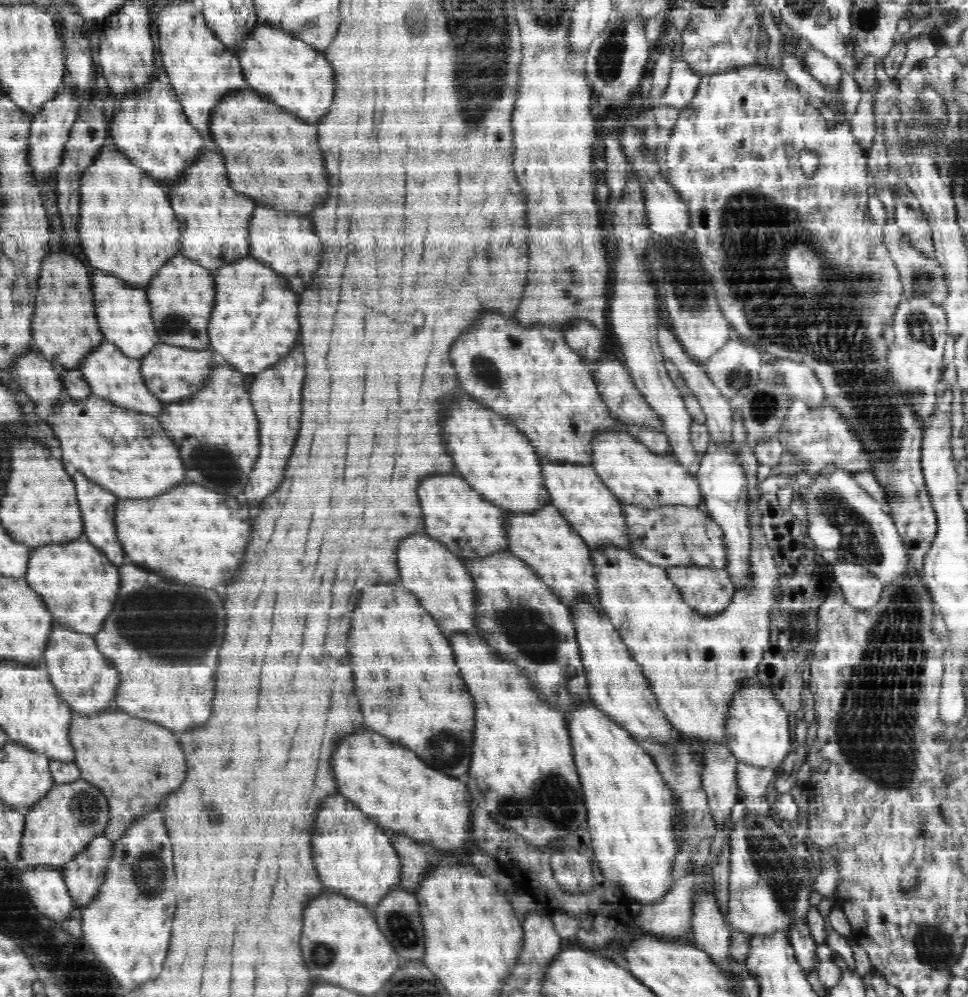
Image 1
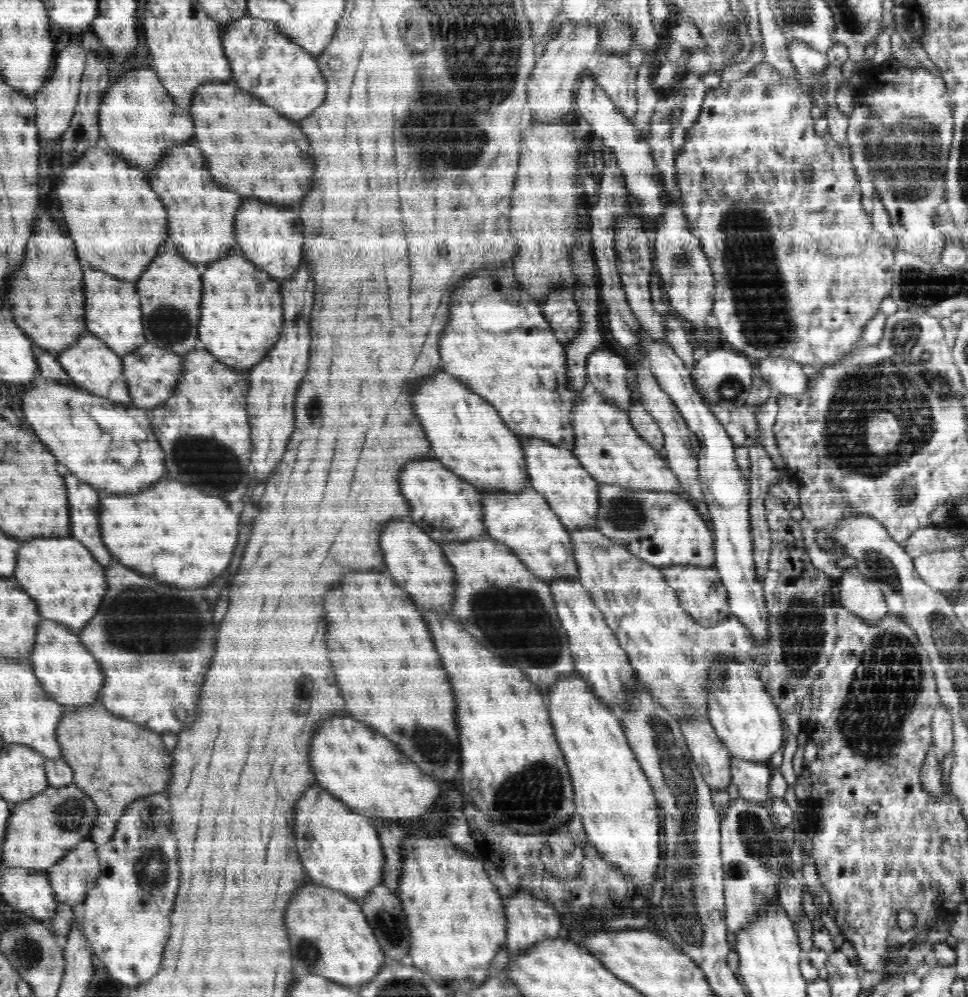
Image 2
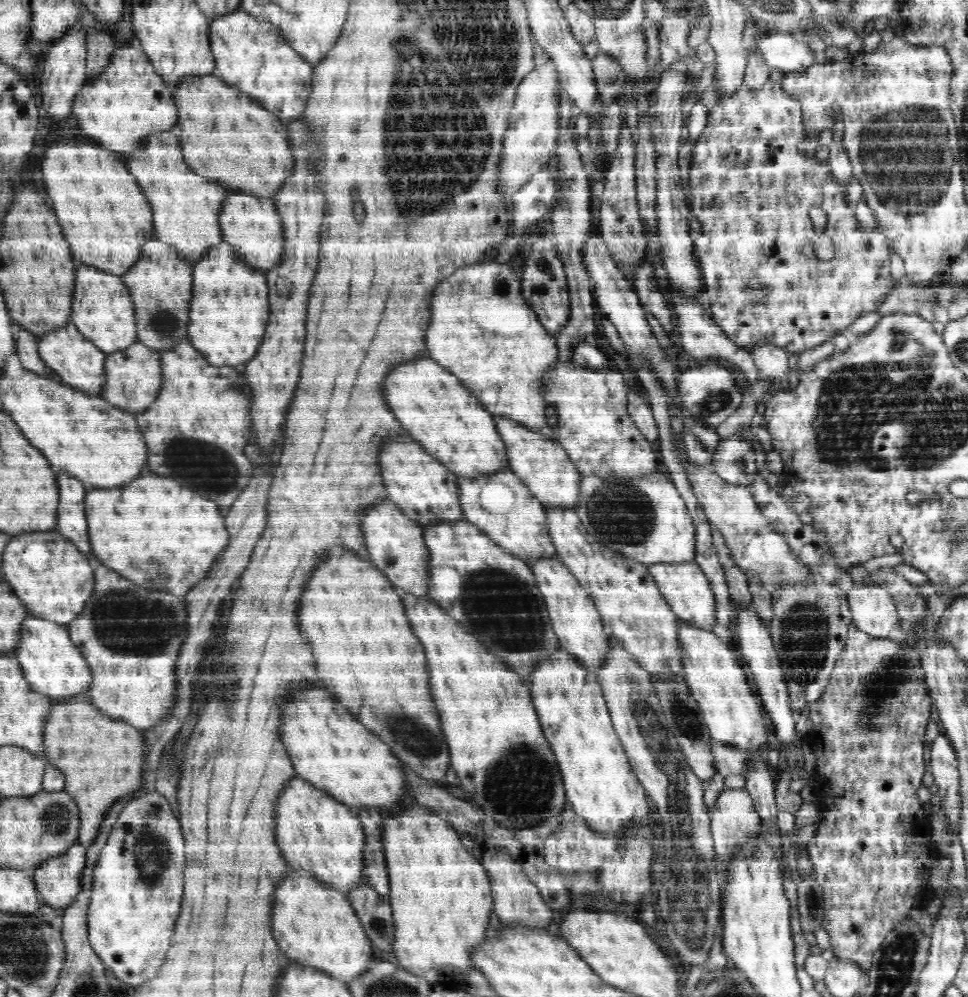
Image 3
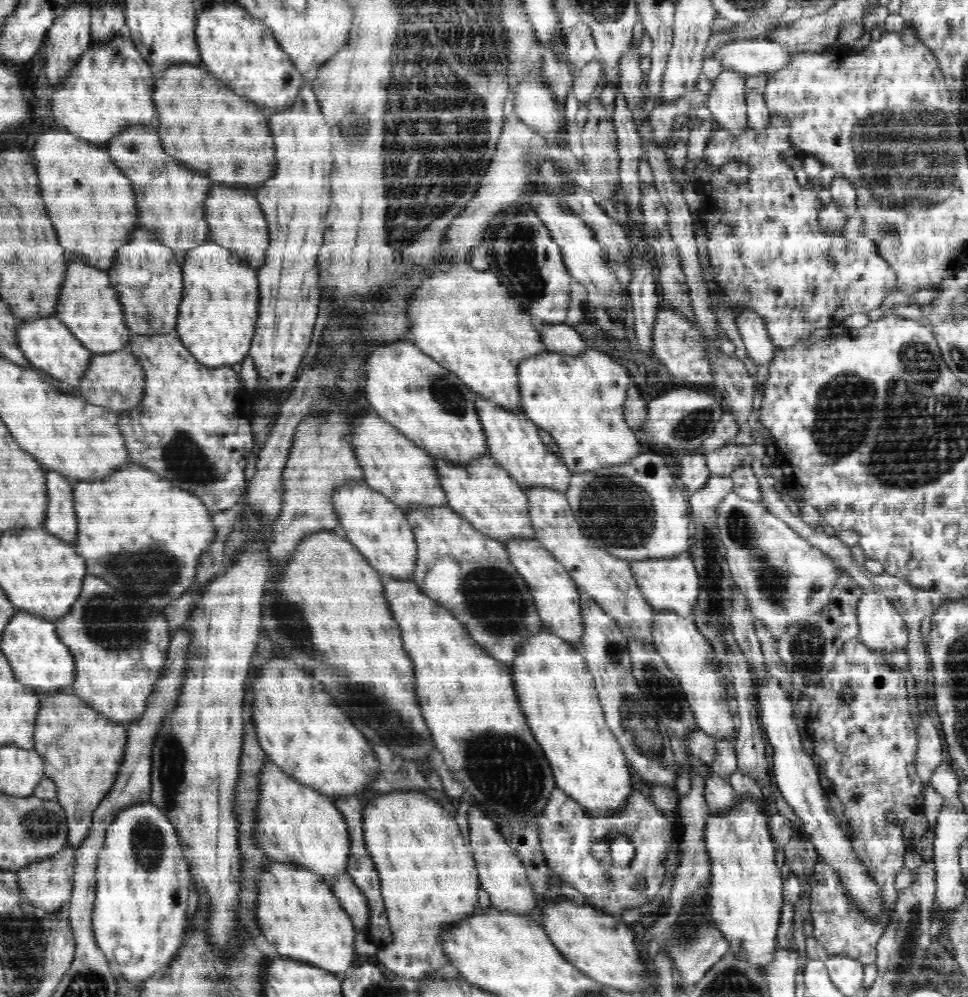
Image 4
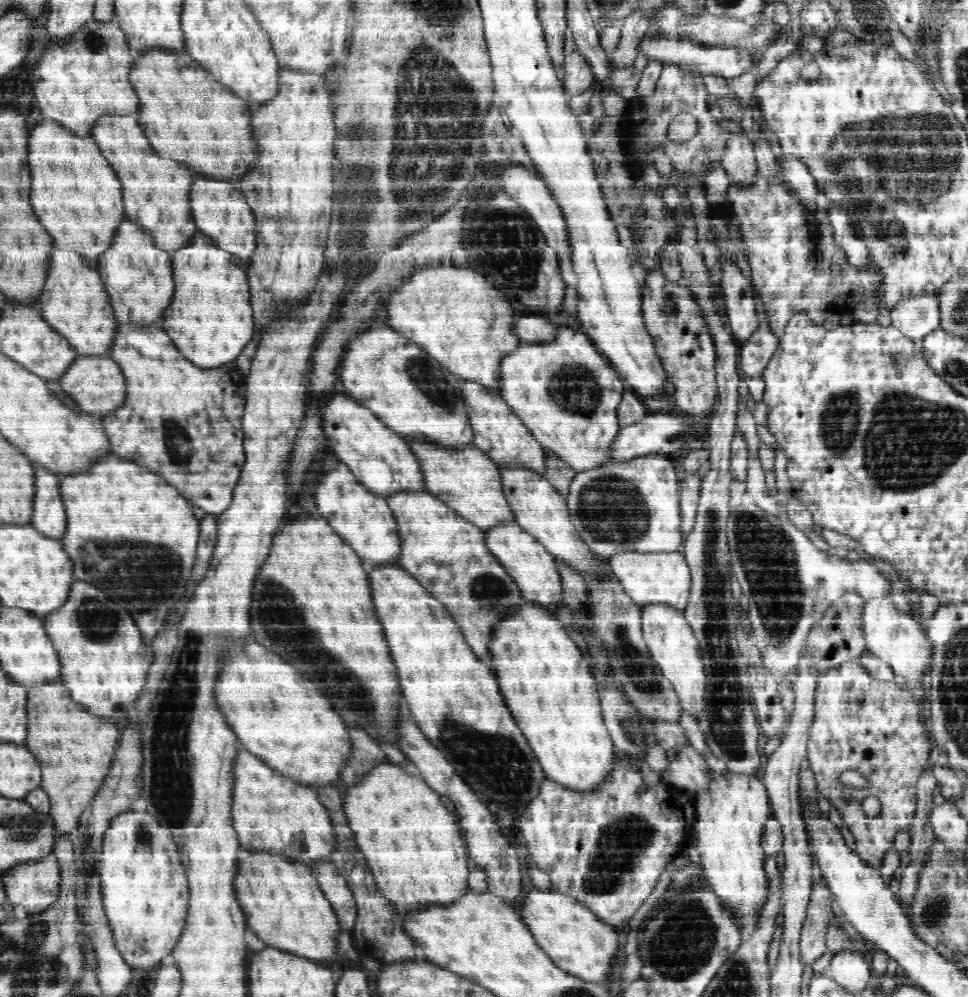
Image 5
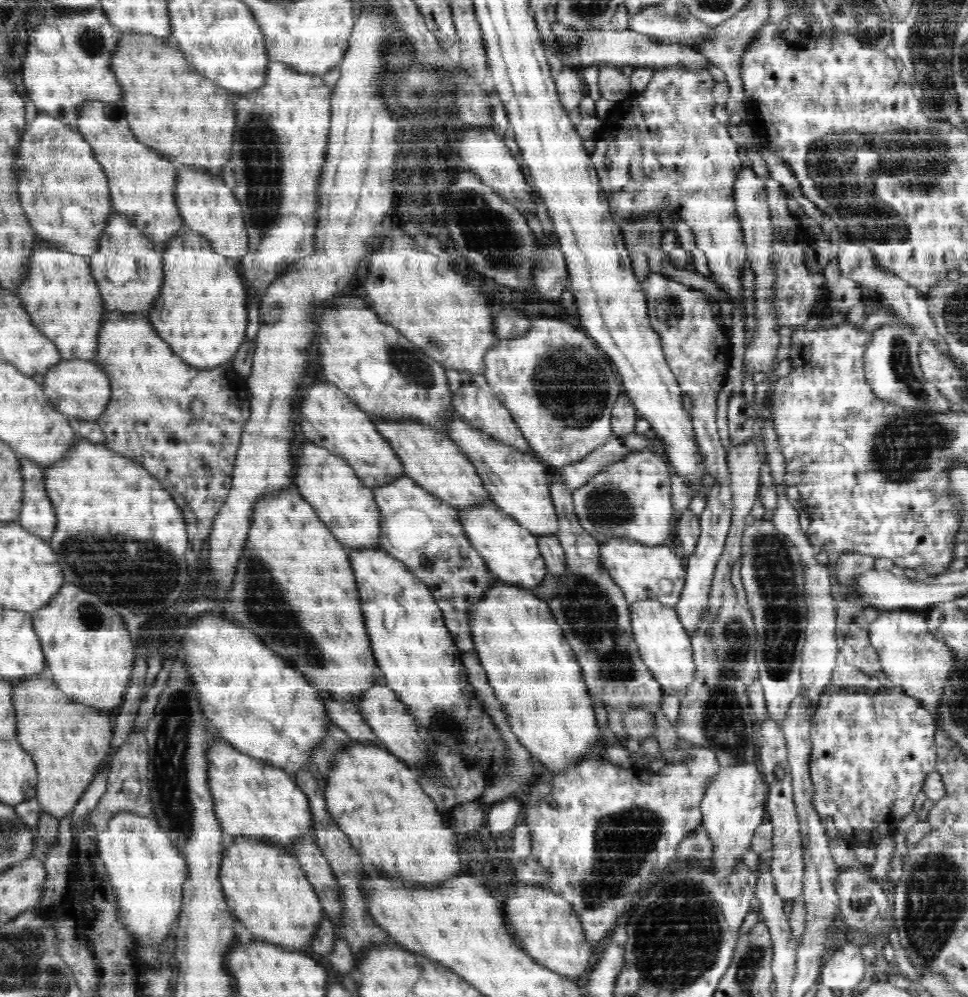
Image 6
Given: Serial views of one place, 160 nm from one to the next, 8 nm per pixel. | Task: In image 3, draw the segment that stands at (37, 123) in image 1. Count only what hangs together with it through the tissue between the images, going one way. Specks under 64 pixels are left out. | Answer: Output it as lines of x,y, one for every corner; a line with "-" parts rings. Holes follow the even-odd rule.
81,26
80,28
71,28
68,29
68,32
66,34
59,36
58,40
56,42
53,42
53,45
49,47
49,51
46,54
46,59
43,62
44,65
44,71
42,74
42,84
40,84
40,92
35,92
36,94
42,94
42,106
46,108
46,112
54,118
54,120
66,120
66,118
69,118
71,116
71,108
74,106
74,100
78,98
79,90
83,87
83,84
85,83
85,80
87,79
86,72
87,72
87,31
86,29

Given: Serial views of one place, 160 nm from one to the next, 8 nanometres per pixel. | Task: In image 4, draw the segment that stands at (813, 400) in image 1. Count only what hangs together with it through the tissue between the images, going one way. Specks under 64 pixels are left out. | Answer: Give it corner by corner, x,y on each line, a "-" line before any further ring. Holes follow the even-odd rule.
743,313
736,320
738,332
747,350
747,356
756,364
768,366
774,358
775,344
767,333
764,319
754,313

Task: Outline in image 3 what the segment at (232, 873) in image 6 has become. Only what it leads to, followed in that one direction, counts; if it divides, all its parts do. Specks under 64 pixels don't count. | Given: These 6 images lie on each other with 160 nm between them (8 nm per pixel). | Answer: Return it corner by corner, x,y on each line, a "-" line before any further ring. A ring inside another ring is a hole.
290,870
284,888
276,888
280,896
276,896
276,912
272,914
272,928
276,928
276,940
280,940
280,948
298,962
298,966
312,966
318,968
326,975
338,980
354,980
366,972
368,962
372,960
372,947
370,937
364,930
360,918
352,908
351,901
345,893
333,889
331,886
316,880
311,872

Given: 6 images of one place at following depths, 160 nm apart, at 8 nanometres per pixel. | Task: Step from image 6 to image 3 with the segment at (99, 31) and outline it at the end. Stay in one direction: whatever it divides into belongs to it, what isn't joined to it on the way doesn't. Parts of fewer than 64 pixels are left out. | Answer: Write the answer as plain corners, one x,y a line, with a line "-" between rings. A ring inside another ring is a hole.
138,39
128,46
116,47
102,74
85,80
74,100
71,116
76,118
77,132
115,153
130,153
149,134
173,132
172,126
179,120
172,88
156,73

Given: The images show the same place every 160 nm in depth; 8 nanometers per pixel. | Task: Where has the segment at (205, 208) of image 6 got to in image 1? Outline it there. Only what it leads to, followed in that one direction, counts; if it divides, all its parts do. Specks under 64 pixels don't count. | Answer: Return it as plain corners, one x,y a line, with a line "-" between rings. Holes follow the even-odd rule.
259,205
251,220
249,234
250,256
260,259
270,268
284,276
294,292
302,292
310,286
314,274
322,262
323,245
316,236
315,226
303,212
280,212

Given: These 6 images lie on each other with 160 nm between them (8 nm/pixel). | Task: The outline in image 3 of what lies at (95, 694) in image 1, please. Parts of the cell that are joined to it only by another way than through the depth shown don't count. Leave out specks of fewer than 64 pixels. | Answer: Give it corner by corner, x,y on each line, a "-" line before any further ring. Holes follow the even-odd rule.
26,618
20,638
20,643
16,646
16,660
20,662
24,677
34,692
46,694
54,702
85,697
94,681
91,666
87,658
72,643
66,626
43,618

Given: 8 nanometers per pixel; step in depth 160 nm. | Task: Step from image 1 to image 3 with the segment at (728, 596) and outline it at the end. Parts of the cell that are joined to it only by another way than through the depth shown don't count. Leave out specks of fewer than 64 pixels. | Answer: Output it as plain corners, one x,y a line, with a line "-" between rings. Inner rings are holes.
693,560
688,563
658,563
647,565
660,592
666,597
667,603
674,609
676,616
694,628
710,631
714,628
716,610
718,608
711,581
703,569

